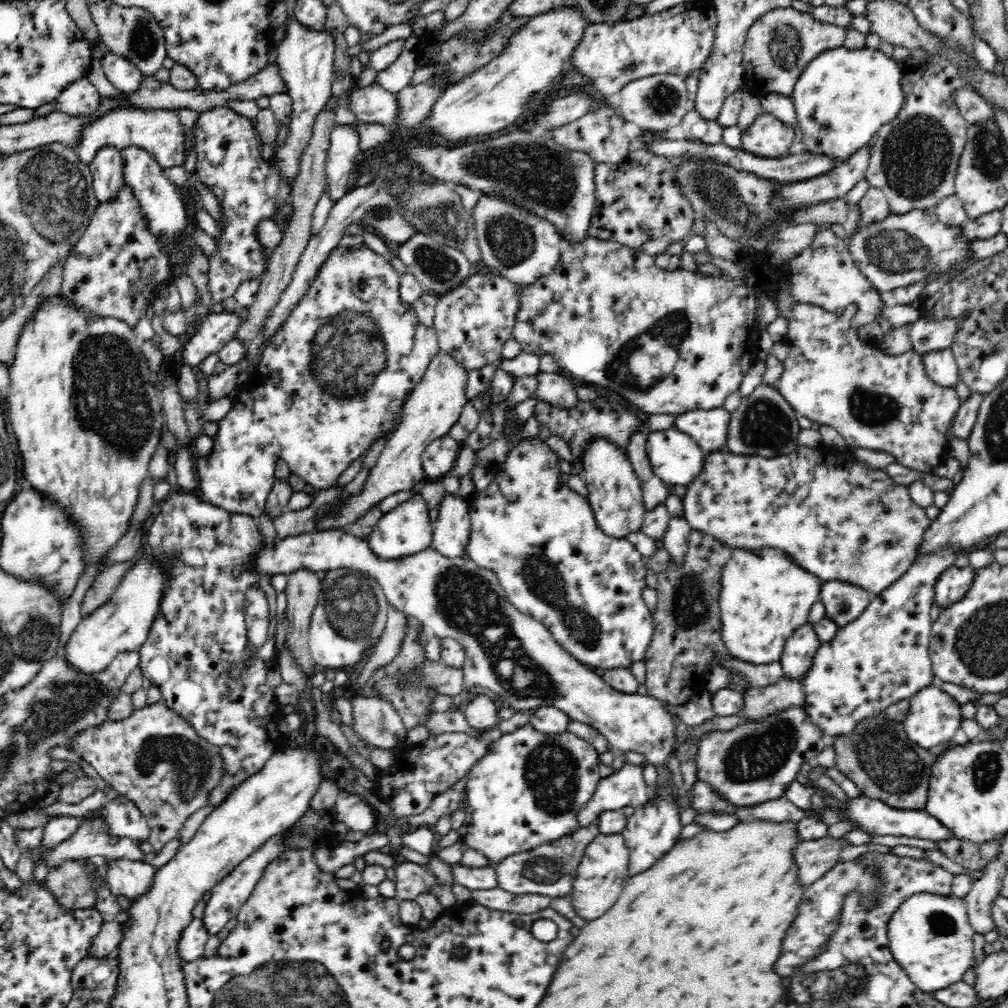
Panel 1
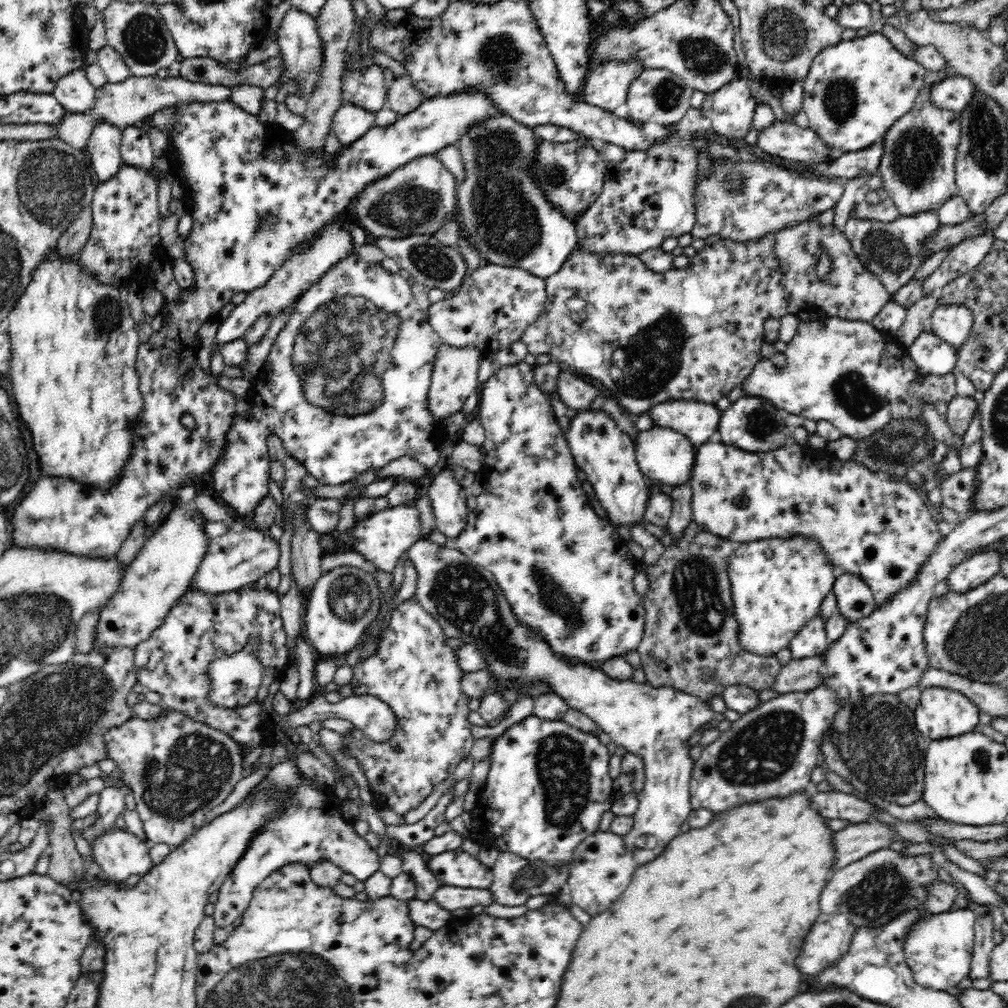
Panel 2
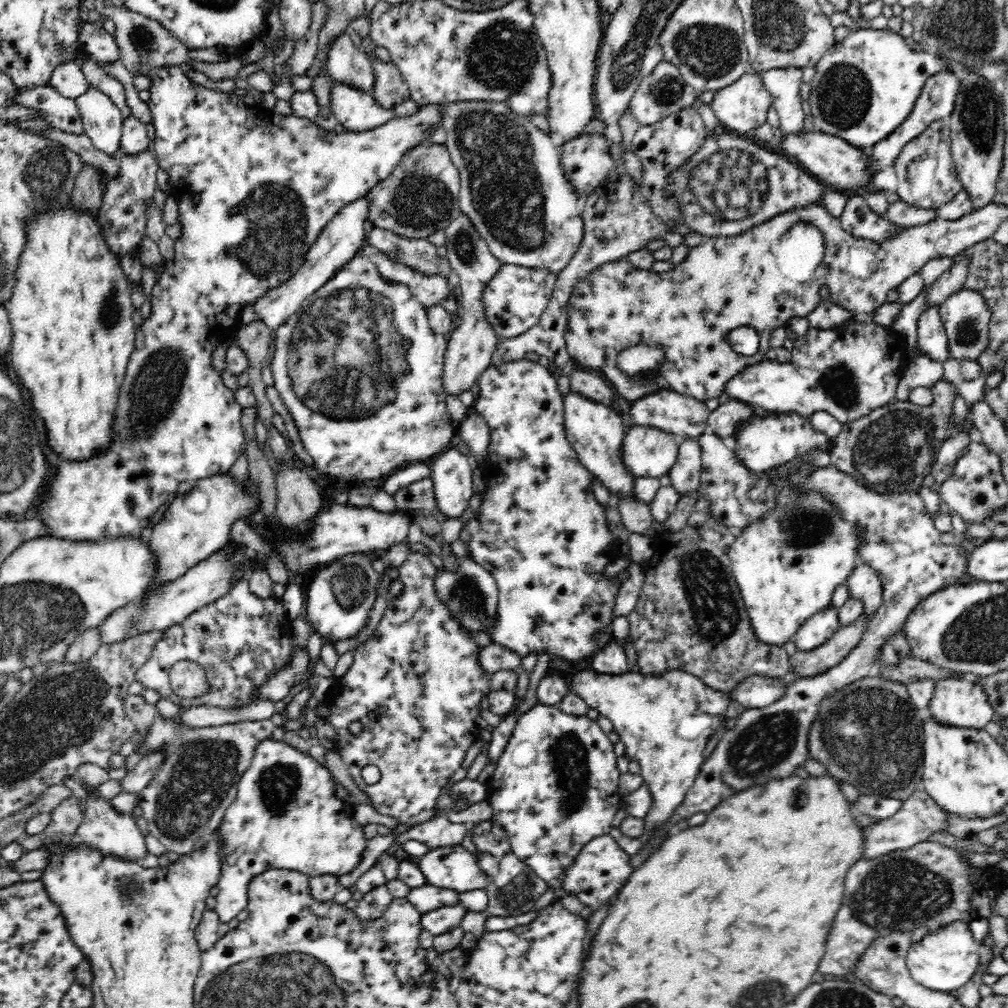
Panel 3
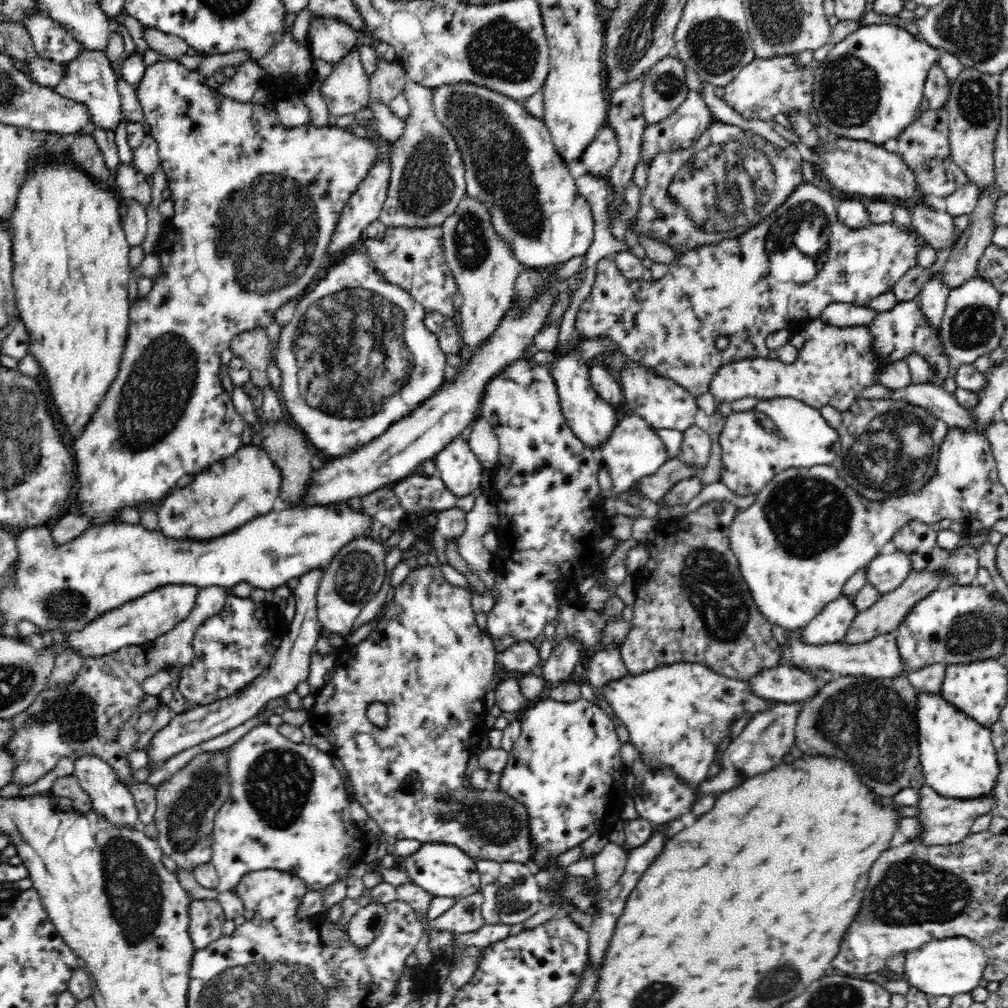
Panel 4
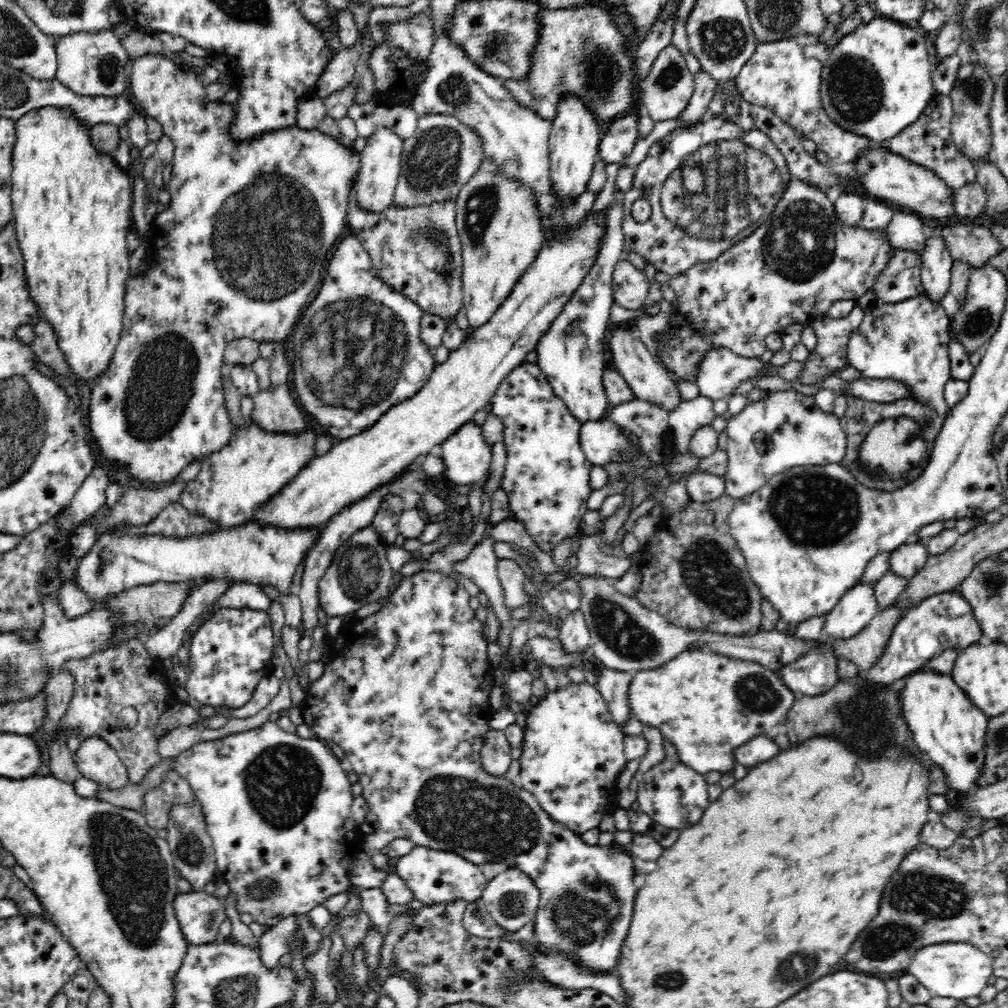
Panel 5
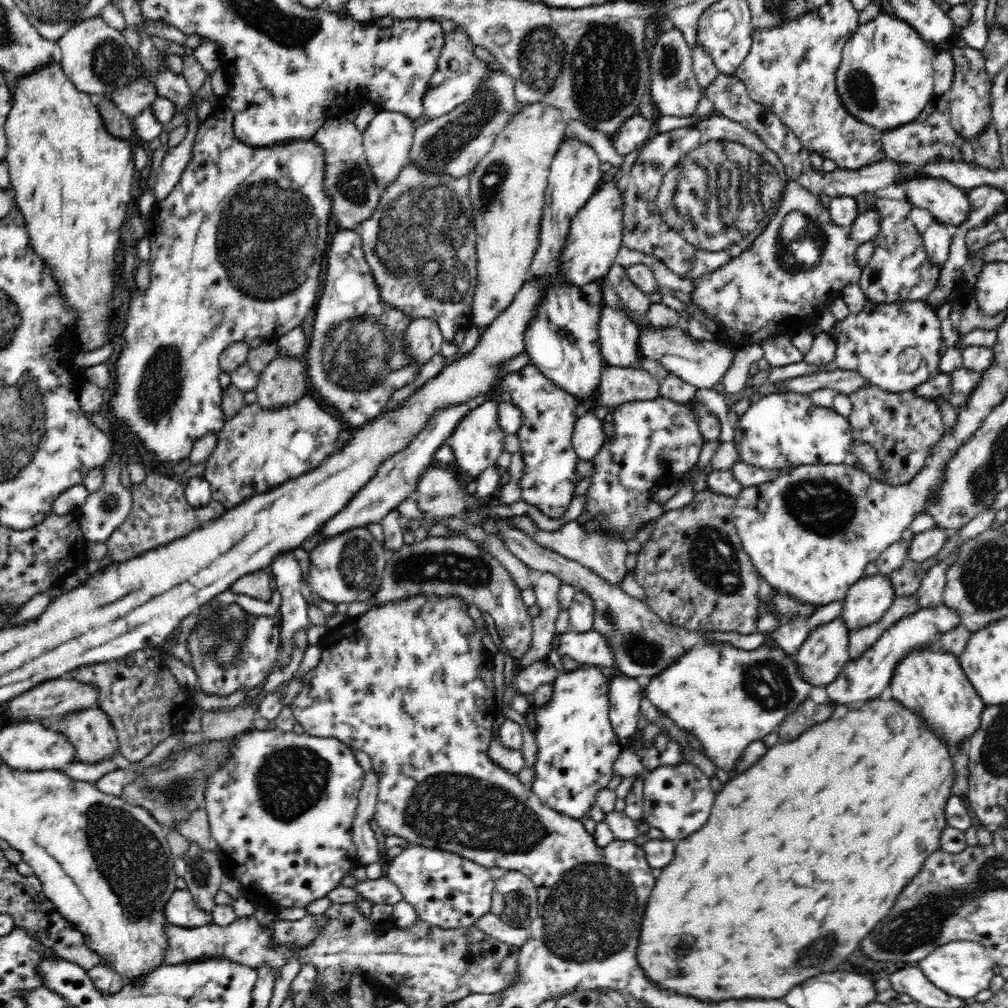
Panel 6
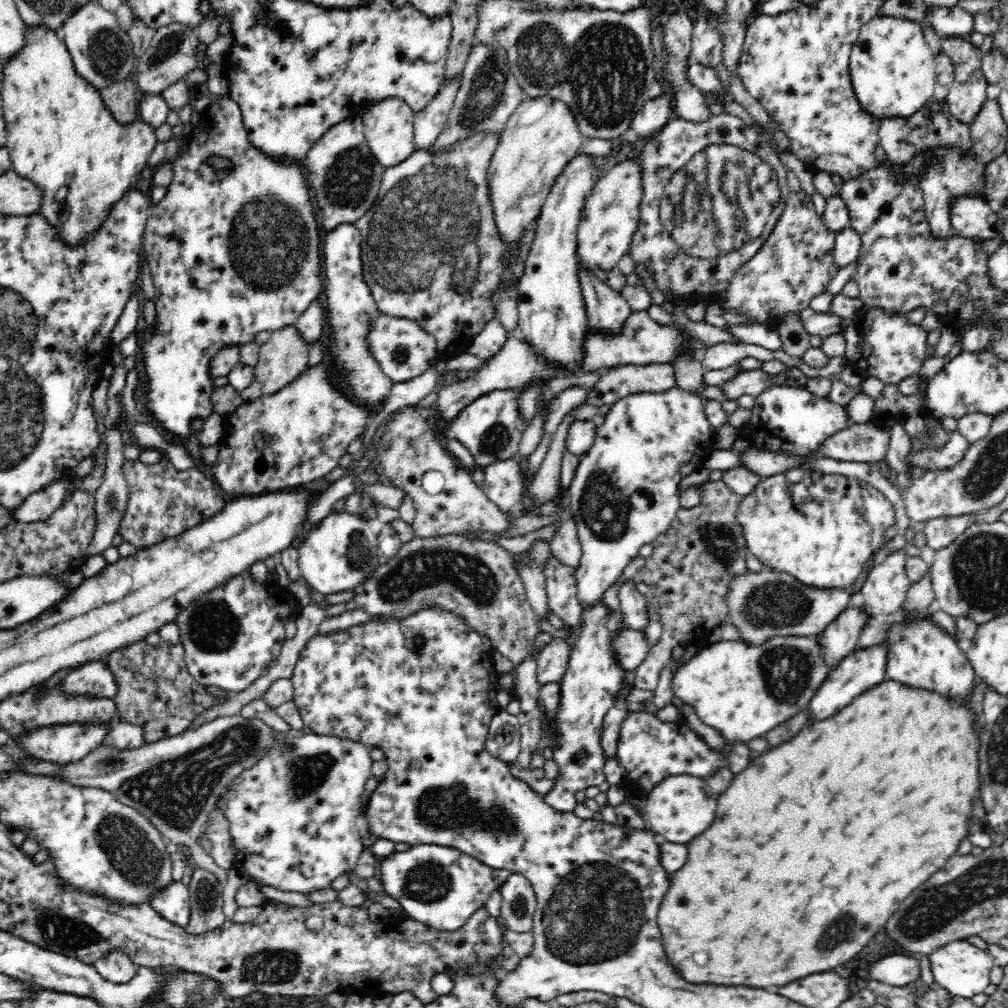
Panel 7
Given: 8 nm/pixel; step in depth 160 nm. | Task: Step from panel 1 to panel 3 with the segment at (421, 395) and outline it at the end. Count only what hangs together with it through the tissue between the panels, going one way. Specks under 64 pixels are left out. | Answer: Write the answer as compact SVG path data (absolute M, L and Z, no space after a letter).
M462 212L445 228L445 236L448 261L460 278L456 295L459 299L461 323L447 336L444 366L442 366L442 393L446 396L459 396L465 391L470 391L474 382L490 366L492 362L490 358L499 343L494 335L494 329L486 321L480 298L484 290L482 286L486 286L486 282L490 282L490 276L498 272L500 262L490 253L486 241L478 236L472 221Z

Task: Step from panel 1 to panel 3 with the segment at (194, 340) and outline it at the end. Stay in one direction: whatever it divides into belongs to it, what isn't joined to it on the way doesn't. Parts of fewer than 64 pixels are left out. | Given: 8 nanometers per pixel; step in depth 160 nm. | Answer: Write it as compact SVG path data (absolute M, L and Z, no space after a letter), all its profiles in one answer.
M359 198L340 209L338 214L326 224L325 229L321 230L318 238L315 238L312 246L307 250L305 262L290 274L284 282L274 286L258 300L254 300L253 312L256 320L265 322L269 327L276 329L282 326L307 299L310 298L321 286L324 286L337 270L355 258L366 244L368 223L368 199Z

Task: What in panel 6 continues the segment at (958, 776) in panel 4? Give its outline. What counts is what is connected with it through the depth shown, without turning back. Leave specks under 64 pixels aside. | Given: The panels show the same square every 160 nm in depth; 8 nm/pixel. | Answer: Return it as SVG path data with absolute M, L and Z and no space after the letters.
M930 648L912 651L896 667L891 688L893 699L922 716L926 726L950 748L959 749L979 730L984 703L952 653L932 652Z

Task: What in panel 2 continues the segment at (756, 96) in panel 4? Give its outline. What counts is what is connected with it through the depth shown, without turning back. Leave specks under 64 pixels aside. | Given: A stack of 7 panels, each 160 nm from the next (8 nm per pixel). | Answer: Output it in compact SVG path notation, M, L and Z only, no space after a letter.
M738 77L716 90L716 92L705 94L700 110L703 117L712 121L712 129L716 132L721 135L724 134L728 138L740 139L751 130L752 117L756 106L757 102L752 97L746 82Z

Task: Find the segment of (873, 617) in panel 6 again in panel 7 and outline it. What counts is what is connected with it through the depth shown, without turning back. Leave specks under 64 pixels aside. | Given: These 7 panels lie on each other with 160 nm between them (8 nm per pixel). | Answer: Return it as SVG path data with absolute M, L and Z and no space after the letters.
M902 548L869 572L860 591L864 599L861 607L866 615L892 614L902 606L913 583L904 571L907 557L906 549Z

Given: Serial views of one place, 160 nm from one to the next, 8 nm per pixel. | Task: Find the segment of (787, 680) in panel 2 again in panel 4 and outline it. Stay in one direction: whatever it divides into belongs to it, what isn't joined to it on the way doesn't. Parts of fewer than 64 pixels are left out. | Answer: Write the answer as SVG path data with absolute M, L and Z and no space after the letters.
M916 571L910 573L900 584L900 587L897 587L896 590L888 594L884 594L881 598L868 610L859 612L854 616L854 620L844 638L841 642L844 645L857 645L863 642L868 642L877 636L895 632L897 626L904 620L904 617L910 610L916 606L916 604L929 596L933 591L943 587L945 582L940 582L940 577L934 575L934 573L928 573L928 571L922 571L921 573L916 573Z

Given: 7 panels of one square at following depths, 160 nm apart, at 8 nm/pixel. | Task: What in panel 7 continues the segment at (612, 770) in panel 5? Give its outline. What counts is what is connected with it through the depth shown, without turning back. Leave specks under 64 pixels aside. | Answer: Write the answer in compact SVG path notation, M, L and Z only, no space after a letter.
M603 604L583 611L584 622L569 662L560 683L560 698L554 712L545 714L542 722L544 737L550 736L546 730L554 730L552 760L558 767L552 788L542 796L546 804L562 812L573 812L578 804L576 793L590 786L600 786L604 776L605 752L602 748L602 727L605 714L614 704L614 698L622 690L624 670L618 667L610 640L618 628L624 628L619 612L608 614Z

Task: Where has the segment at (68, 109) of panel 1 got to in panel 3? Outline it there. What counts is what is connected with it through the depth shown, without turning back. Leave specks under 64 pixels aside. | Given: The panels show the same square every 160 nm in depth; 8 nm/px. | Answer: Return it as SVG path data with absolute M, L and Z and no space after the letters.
M75 61L62 63L54 69L49 86L54 87L64 98L72 100L82 96L90 88L79 62Z

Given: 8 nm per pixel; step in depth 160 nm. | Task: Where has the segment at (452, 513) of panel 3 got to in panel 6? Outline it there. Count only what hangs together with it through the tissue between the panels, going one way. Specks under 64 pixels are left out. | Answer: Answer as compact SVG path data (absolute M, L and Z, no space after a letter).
M488 400L469 413L457 424L450 440L450 449L454 454L455 462L451 467L458 474L466 474L478 478L488 468L495 467L498 457L504 452L504 431L498 425L498 402Z

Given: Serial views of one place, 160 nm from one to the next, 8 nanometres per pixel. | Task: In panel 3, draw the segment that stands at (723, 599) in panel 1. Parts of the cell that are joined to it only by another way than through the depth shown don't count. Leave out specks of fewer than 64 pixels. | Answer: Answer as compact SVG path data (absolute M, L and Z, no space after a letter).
M785 490L771 515L736 533L736 540L729 548L728 556L754 635L766 645L782 646L793 640L797 630L808 618L831 607L834 592L848 580L850 572L858 565L856 548L860 544L861 534L818 494L805 498L795 490Z

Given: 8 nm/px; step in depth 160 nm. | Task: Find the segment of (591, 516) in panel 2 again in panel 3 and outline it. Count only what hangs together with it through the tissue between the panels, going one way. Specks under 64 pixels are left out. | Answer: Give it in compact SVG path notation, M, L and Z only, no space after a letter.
M524 358L505 362L500 366L490 365L477 381L480 391L478 392L478 399L474 401L470 410L482 416L490 429L486 467L497 474L499 483L481 496L480 507L476 511L477 515L465 523L463 530L460 532L459 540L466 545L472 559L479 562L488 572L491 572L497 582L497 588L500 592L498 618L489 636L491 636L492 642L512 649L519 657L528 656L533 652L538 656L547 654L548 658L556 656L568 661L590 658L608 643L614 641L611 623L616 618L613 611L623 582L618 576L608 577L604 573L604 568L609 563L608 558L610 556L602 548L612 546L613 535L609 530L605 508L596 500L590 489L590 484L592 484L595 476L580 464L576 451L568 442L565 433L563 399L558 391L556 378L550 373L550 370L537 363L537 360L531 361Z

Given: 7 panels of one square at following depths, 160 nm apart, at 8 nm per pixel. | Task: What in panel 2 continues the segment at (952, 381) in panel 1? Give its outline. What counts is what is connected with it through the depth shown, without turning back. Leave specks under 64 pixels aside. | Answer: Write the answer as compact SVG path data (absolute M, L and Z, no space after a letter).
M921 332L908 349L912 360L928 375L944 376L955 369L957 348L938 335Z

